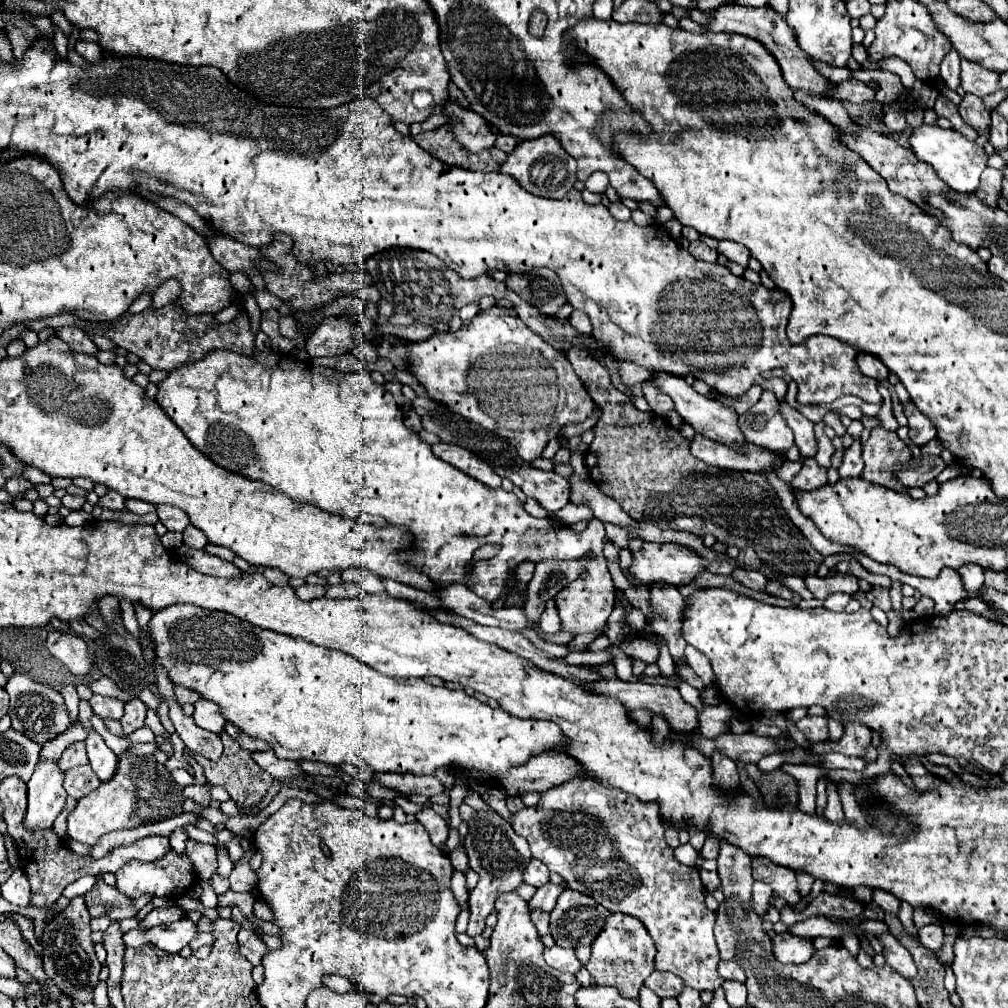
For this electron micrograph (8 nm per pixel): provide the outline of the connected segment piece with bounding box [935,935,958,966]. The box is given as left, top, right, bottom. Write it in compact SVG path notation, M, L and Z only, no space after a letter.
M955 935L953 937L946 936L943 947L941 948L941 950L935 953L936 957L938 958L938 960L940 960L940 963L943 966L951 965L954 960L953 945L957 936L958 935Z

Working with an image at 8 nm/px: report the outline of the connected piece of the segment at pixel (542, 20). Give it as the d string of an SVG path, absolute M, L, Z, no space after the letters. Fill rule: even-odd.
M534 12L534 16L530 18L530 34L532 36L544 34L544 24L546 24L546 16L542 12Z

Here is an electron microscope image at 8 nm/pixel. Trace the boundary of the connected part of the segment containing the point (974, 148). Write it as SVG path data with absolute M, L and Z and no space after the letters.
M922 124L918 128L912 130L912 134L908 136L908 142L912 146L912 152L918 156L918 160L928 162L934 166L936 174L956 192L976 192L978 182L980 182L980 174L986 168L986 152L982 146L978 146L976 142L966 140L960 132L956 130L946 130L940 126L930 126L930 124Z

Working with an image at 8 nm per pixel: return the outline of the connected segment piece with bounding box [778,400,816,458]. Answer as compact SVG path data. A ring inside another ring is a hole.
M778 402L778 410L782 414L782 418L786 420L786 424L792 428L794 438L796 438L796 446L800 448L800 452L804 454L804 458L810 458L816 454L816 442L814 442L814 424L804 418L796 408L792 408L788 402Z

